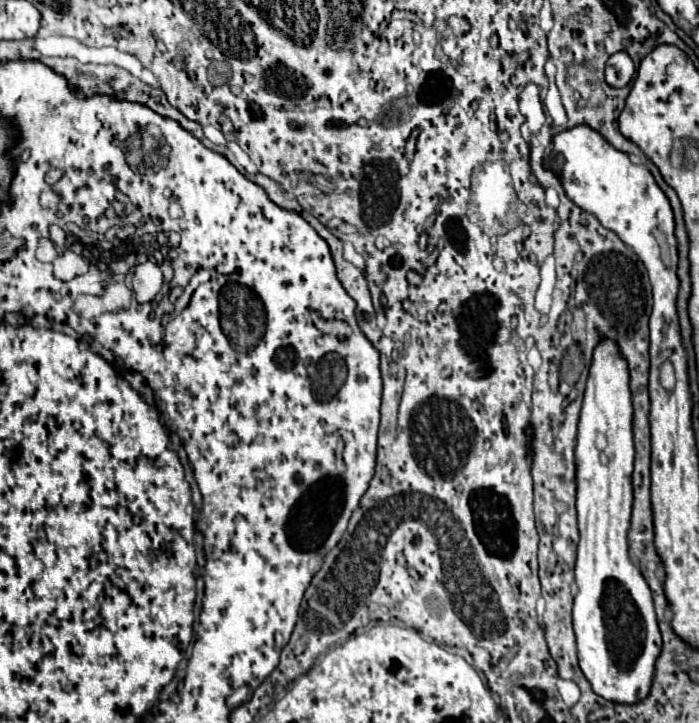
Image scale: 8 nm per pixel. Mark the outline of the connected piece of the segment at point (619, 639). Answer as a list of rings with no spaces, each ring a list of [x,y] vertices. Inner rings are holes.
[[[602,337],[598,341],[598,345],[594,347],[592,353],[592,365],[588,369],[588,379],[586,379],[586,389],[584,389],[584,401],[582,401],[582,409],[580,409],[580,421],[578,421],[578,439],[576,439],[576,511],[578,511],[578,529],[580,529],[580,543],[578,543],[578,559],[576,559],[576,585],[578,591],[574,595],[574,611],[572,611],[572,619],[574,619],[574,633],[576,633],[576,649],[578,649],[578,663],[580,669],[584,673],[584,677],[588,679],[588,683],[592,685],[592,691],[596,695],[600,695],[606,701],[614,701],[614,703],[622,703],[622,705],[632,705],[642,701],[648,693],[650,693],[650,685],[654,679],[654,665],[656,659],[660,655],[662,649],[662,637],[660,637],[660,629],[656,623],[656,613],[654,613],[654,603],[652,603],[652,595],[650,595],[650,587],[644,581],[642,573],[638,571],[638,567],[632,563],[630,555],[628,555],[628,529],[630,529],[630,511],[632,511],[632,469],[634,469],[634,441],[632,441],[632,393],[630,393],[630,373],[628,373],[628,365],[626,359],[618,353],[618,345],[608,339]]]

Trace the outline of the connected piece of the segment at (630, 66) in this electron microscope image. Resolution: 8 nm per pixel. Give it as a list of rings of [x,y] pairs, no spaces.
[[[614,53],[606,63],[606,83],[608,85],[628,85],[634,75],[634,63],[626,53]]]

